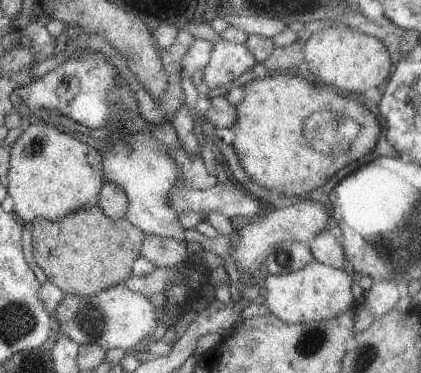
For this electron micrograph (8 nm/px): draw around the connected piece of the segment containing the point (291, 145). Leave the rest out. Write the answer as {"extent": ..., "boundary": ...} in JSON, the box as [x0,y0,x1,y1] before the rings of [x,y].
{"extent":[205,72,382,196],"boundary":[[[295,72],[272,73],[264,77],[264,79],[254,79],[254,81],[246,83],[243,87],[244,97],[242,97],[242,101],[240,101],[238,105],[232,105],[226,97],[213,97],[211,99],[212,101],[210,101],[210,107],[208,107],[208,111],[205,113],[205,119],[211,125],[214,125],[214,127],[234,129],[236,137],[234,137],[234,143],[232,143],[232,145],[234,145],[234,150],[238,153],[238,160],[244,171],[246,171],[246,176],[250,177],[252,181],[256,181],[261,187],[272,189],[272,191],[276,191],[277,194],[281,196],[302,196],[319,189],[336,171],[340,171],[344,165],[354,163],[354,161],[358,161],[360,157],[364,157],[366,153],[370,153],[370,151],[374,150],[382,133],[382,127],[376,115],[374,115],[366,105],[344,97],[344,95],[338,95],[338,93],[336,93],[334,89],[330,89],[330,87],[314,85],[314,83],[298,76]]]}

